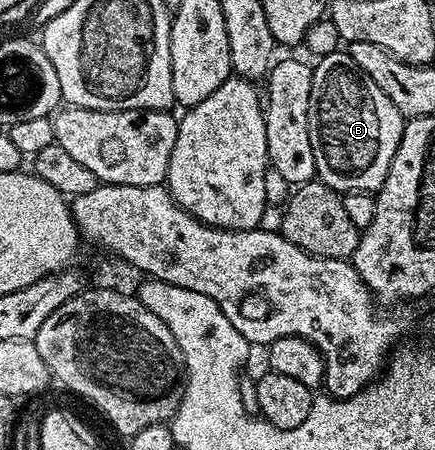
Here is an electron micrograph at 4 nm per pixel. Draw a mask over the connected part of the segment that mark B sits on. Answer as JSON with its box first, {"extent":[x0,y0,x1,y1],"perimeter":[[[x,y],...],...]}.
{"extent":[310,50,405,194],"perimeter":[[[337,50],[319,57],[315,61],[310,82],[310,150],[314,154],[314,166],[319,183],[332,188],[341,194],[362,192],[375,194],[386,182],[386,174],[390,170],[390,162],[394,162],[394,154],[398,150],[398,142],[404,133],[405,117],[374,86],[374,82],[365,72],[349,58],[347,51]]]}

